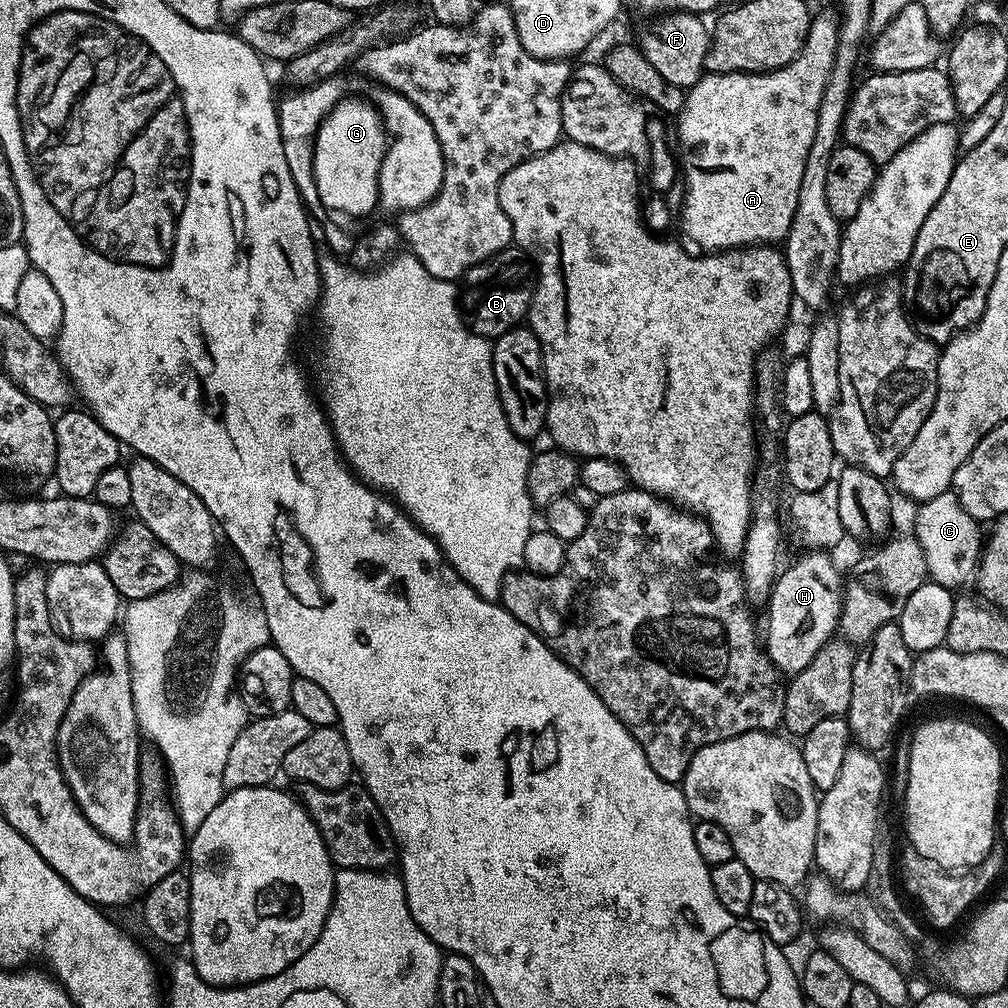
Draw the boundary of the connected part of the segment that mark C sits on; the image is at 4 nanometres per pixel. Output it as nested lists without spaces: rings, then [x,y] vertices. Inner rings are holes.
[[[951,490],[938,494],[937,498],[923,501],[917,508],[919,510],[912,532],[922,546],[929,579],[953,590],[959,589],[958,586],[967,581],[969,583],[979,565],[984,544],[979,521],[962,508],[956,493]]]

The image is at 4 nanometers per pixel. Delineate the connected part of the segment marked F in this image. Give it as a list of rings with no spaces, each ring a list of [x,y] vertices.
[[[670,12],[657,15],[640,32],[638,47],[646,62],[674,86],[690,89],[705,75],[706,54],[712,41],[709,25],[703,24],[701,17],[694,12]]]

